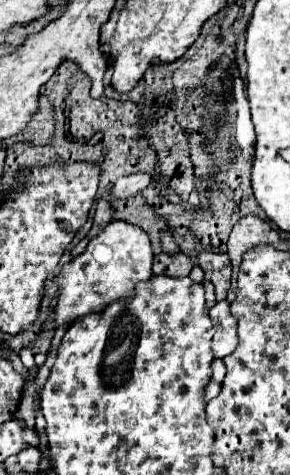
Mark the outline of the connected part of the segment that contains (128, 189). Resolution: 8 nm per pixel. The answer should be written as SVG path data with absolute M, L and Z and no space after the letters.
M133 173L133 175L125 175L121 179L117 179L117 183L113 185L111 193L117 197L117 199L129 199L133 195L137 195L139 191L143 191L149 183L153 181L153 175L151 173Z

